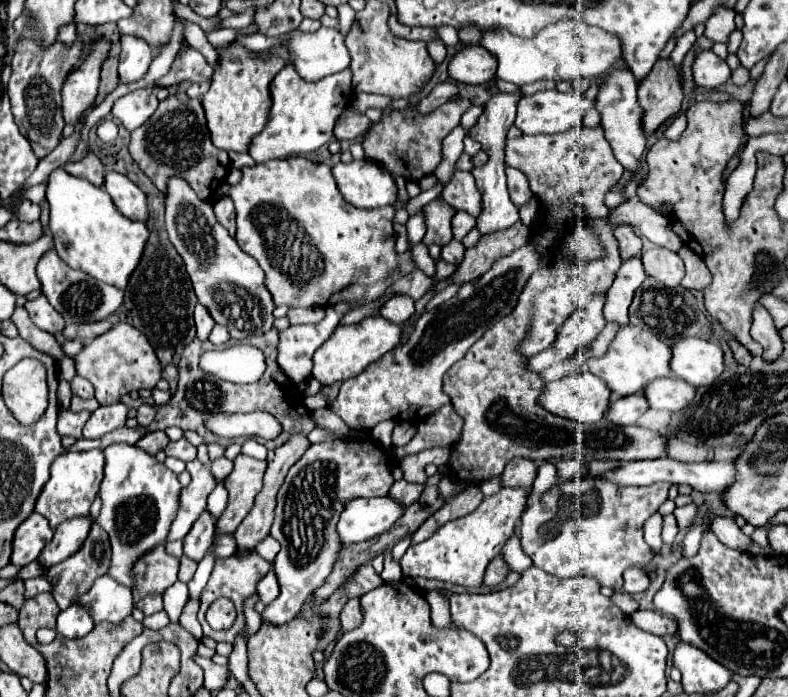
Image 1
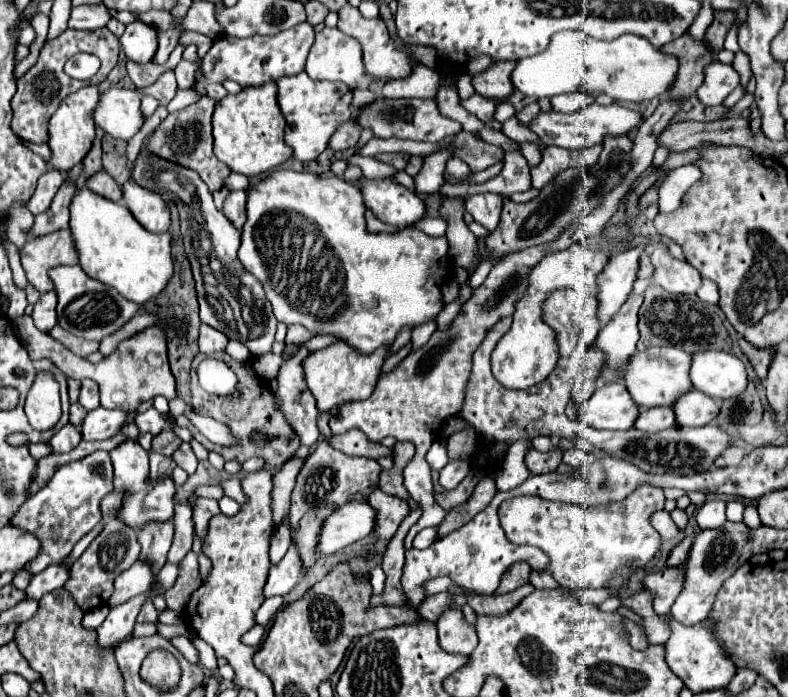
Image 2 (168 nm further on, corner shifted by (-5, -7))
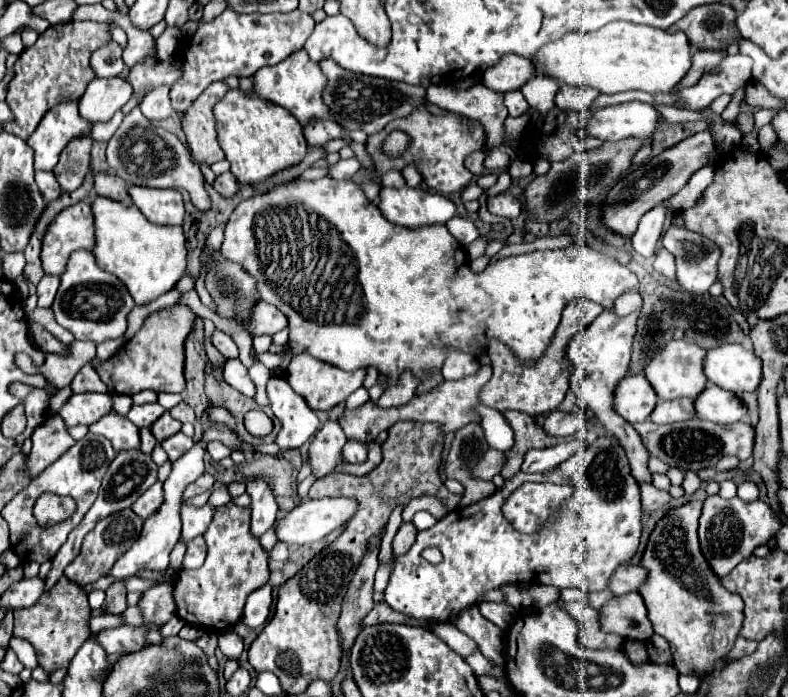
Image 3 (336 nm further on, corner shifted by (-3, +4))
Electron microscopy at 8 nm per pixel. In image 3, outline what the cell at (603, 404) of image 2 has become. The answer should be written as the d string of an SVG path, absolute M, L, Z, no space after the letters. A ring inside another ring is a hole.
M627 374L615 392L617 412L631 424L643 422L657 406L657 392L643 374Z

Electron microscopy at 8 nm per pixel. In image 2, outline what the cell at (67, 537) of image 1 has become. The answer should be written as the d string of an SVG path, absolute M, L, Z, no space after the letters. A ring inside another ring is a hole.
M61 561L61 563L49 565L41 573L33 575L29 587L25 589L27 597L41 599L45 593L49 593L53 589L61 589L65 585L65 581L69 579L69 567L71 565L67 565L65 561Z

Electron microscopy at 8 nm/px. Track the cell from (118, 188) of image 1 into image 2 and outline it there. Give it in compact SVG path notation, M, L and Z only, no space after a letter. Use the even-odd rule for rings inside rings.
M125 181L121 189L125 207L147 231L161 233L169 229L169 209L161 195L139 187L135 181Z

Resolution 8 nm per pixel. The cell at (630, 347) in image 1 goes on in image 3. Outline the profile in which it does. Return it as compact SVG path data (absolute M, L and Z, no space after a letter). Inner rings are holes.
M671 340L653 360L645 366L645 376L657 390L661 400L675 400L675 398L691 398L695 400L707 386L707 376L703 372L707 350L699 348L697 344L687 344L683 340Z

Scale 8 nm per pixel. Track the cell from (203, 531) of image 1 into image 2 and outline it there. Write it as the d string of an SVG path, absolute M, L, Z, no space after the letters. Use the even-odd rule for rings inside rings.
M197 499L193 507L193 521L195 521L195 535L203 541L209 529L211 517L219 515L219 505L215 499Z

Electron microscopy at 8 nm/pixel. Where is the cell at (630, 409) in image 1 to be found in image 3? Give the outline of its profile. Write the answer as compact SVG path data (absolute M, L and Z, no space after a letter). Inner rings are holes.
M658 397L657 408L653 410L651 420L657 424L675 424L695 418L695 406L689 398L677 398L677 400L661 400Z

